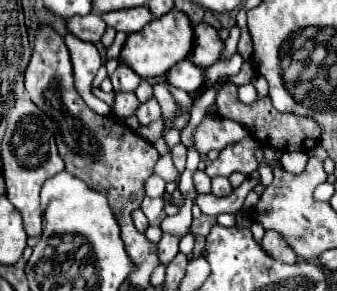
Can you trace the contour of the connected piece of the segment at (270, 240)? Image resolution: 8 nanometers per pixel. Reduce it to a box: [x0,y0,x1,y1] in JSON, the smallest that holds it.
[261,233,297,264]

